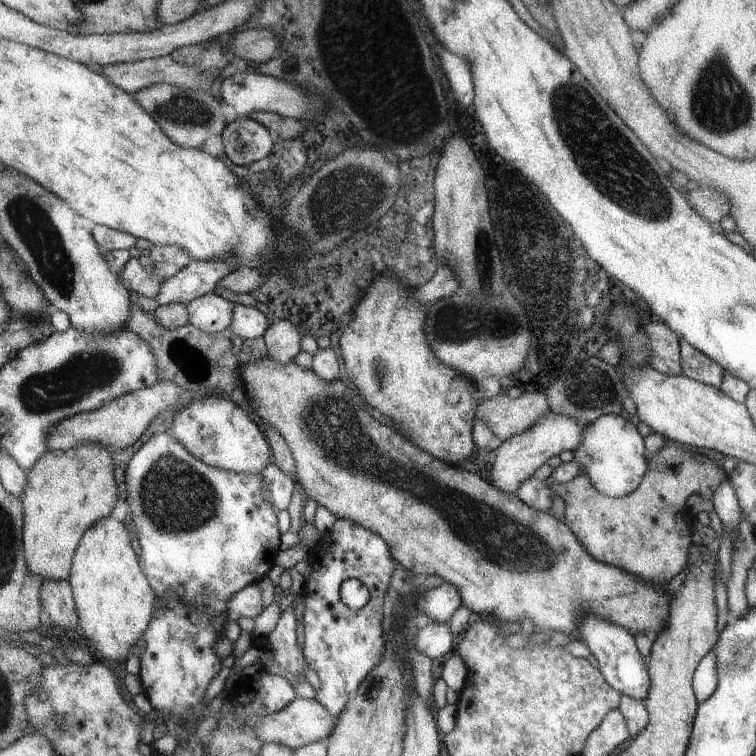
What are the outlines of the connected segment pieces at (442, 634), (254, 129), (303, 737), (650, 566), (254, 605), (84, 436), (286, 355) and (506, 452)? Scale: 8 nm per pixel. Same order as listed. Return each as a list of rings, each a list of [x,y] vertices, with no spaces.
[[[449,621],[438,622],[419,628],[416,634],[415,647],[432,660],[444,656],[452,650],[454,644],[454,635],[450,629]]]
[[[236,119],[222,131],[224,152],[234,164],[247,166],[273,150],[270,132],[254,119]]]
[[[297,697],[281,711],[263,717],[253,730],[257,737],[266,743],[277,742],[289,749],[297,749],[328,738],[334,731],[335,726],[336,719],[325,705],[320,704],[316,699]]]
[[[668,439],[663,448],[648,463],[642,482],[623,497],[609,497],[594,488],[587,474],[579,474],[571,481],[553,486],[556,494],[565,502],[563,520],[577,536],[590,554],[600,562],[625,570],[643,581],[668,584],[670,578],[680,574],[689,560],[690,530],[686,528],[686,498],[690,494],[700,494],[703,499],[711,499],[714,491],[728,478],[719,462],[706,455],[697,455],[684,450],[681,443]]]
[[[259,583],[249,584],[234,593],[228,599],[228,618],[238,621],[239,618],[252,618],[264,610]]]
[[[159,380],[158,384],[153,384],[152,387],[144,387],[111,400],[97,411],[77,414],[63,420],[51,430],[49,447],[52,451],[65,451],[76,448],[82,443],[96,443],[106,444],[108,447],[128,448],[142,436],[153,418],[158,416],[162,410],[176,404],[180,391],[182,388],[178,387],[175,382]]]
[[[275,319],[263,336],[267,355],[279,363],[294,361],[300,349],[301,332],[286,319]]]
[[[548,411],[543,420],[540,419],[532,428],[502,441],[495,452],[496,460],[489,466],[489,483],[502,492],[516,494],[520,485],[533,477],[536,470],[552,456],[559,455],[562,450],[576,450],[582,440],[584,428],[586,425],[577,423],[573,418]]]

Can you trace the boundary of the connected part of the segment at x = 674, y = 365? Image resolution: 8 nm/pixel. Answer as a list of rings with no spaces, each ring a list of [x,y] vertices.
[[[657,320],[646,324],[644,332],[649,338],[649,364],[654,370],[667,375],[682,375],[681,352],[677,332],[664,321]]]

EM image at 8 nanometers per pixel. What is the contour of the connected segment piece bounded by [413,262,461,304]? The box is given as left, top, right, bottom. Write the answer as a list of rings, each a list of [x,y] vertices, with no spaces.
[[[442,262],[430,282],[414,290],[413,295],[421,303],[430,304],[444,296],[452,296],[460,284],[455,270],[448,263]]]

